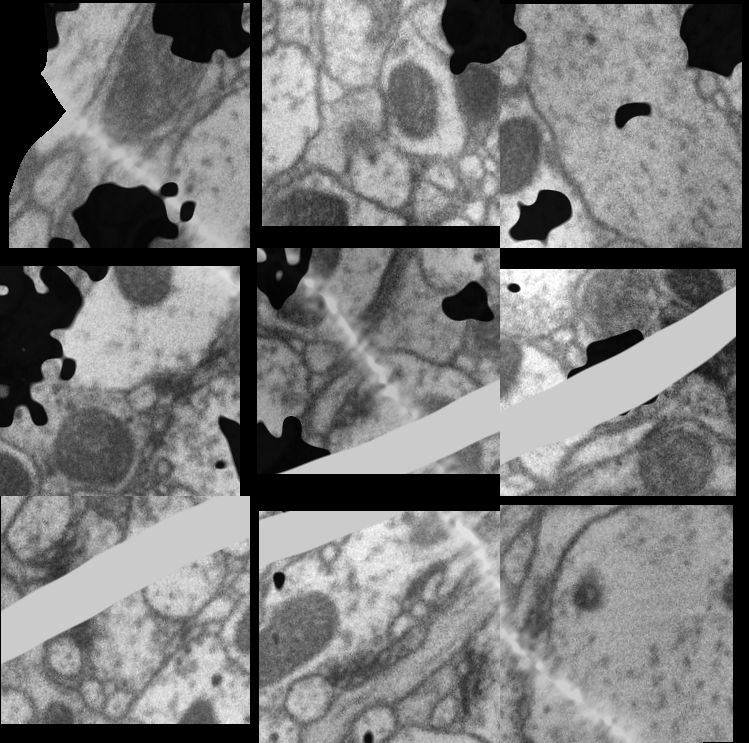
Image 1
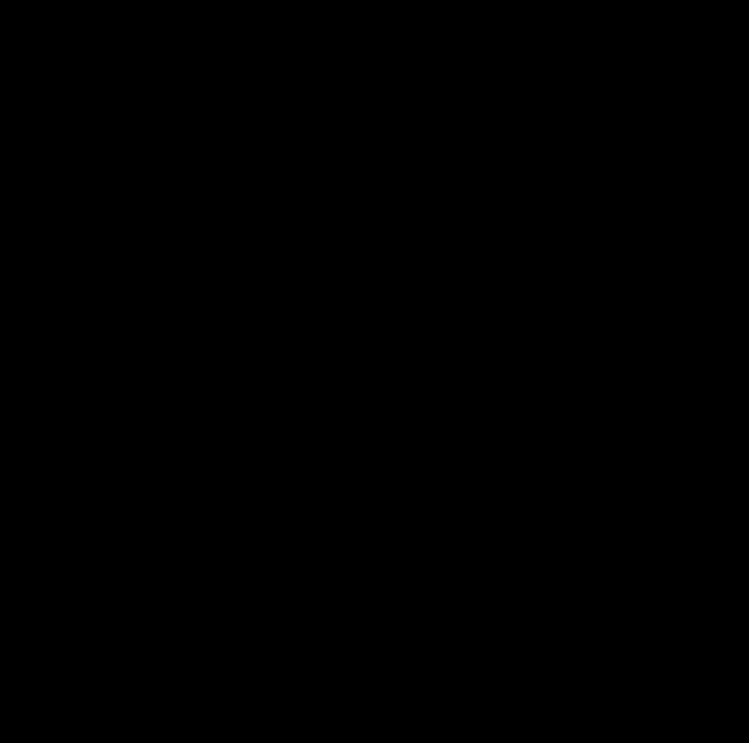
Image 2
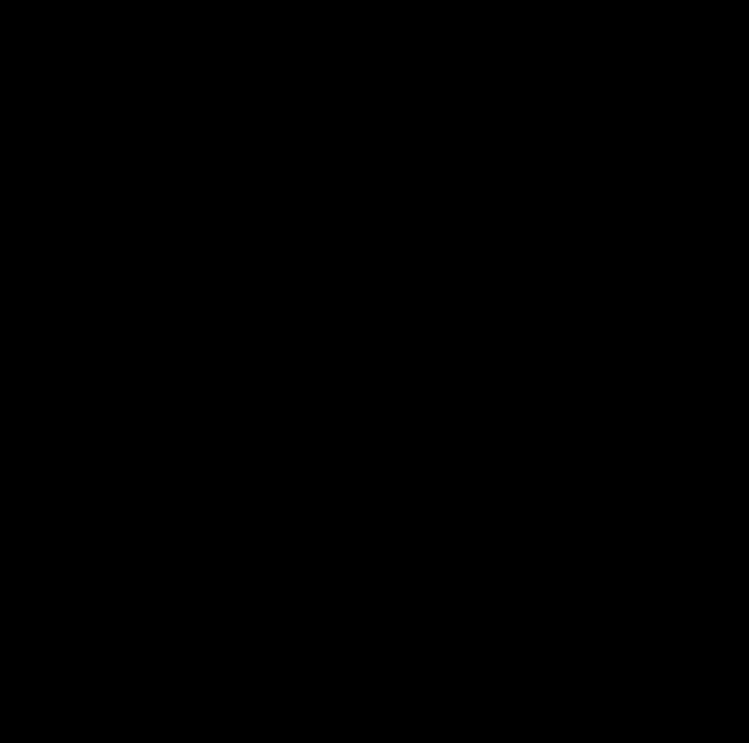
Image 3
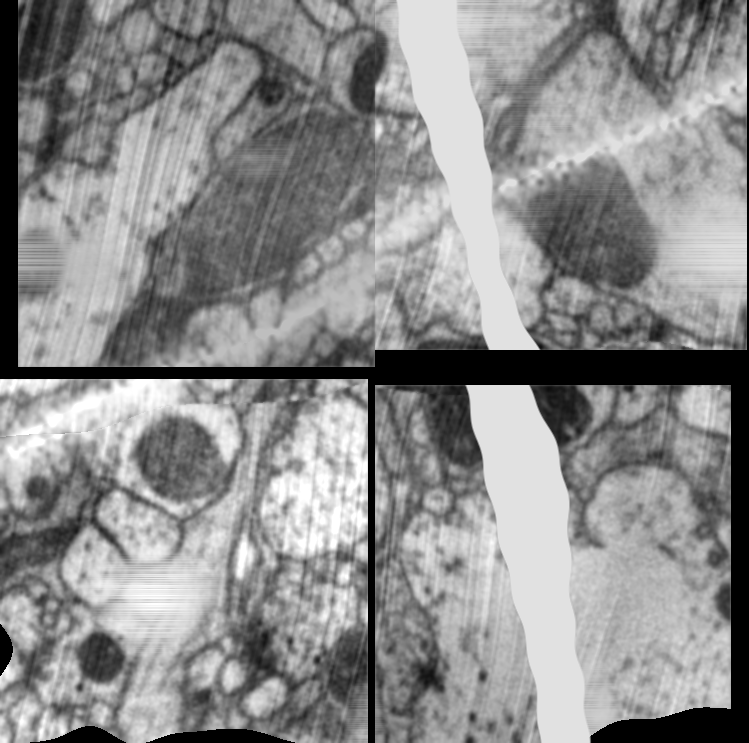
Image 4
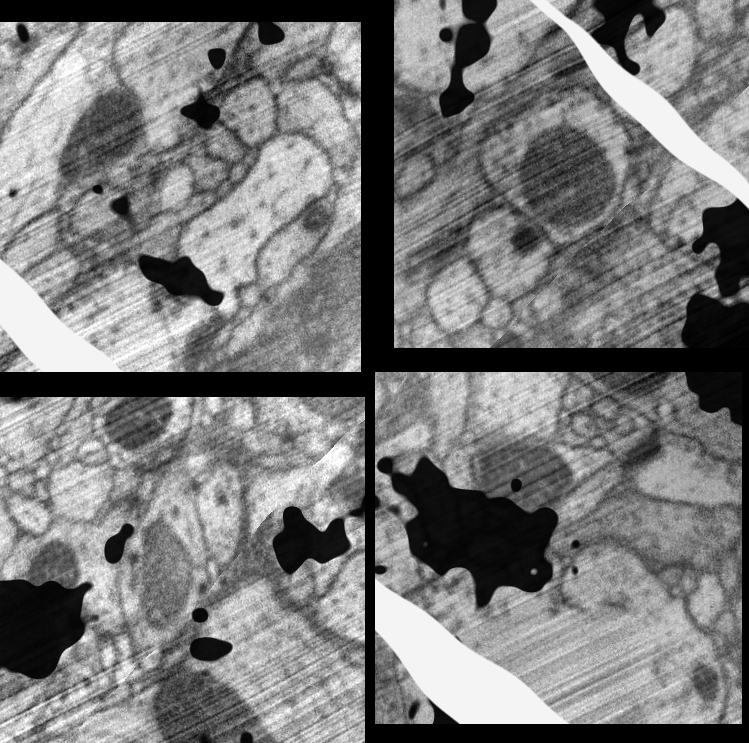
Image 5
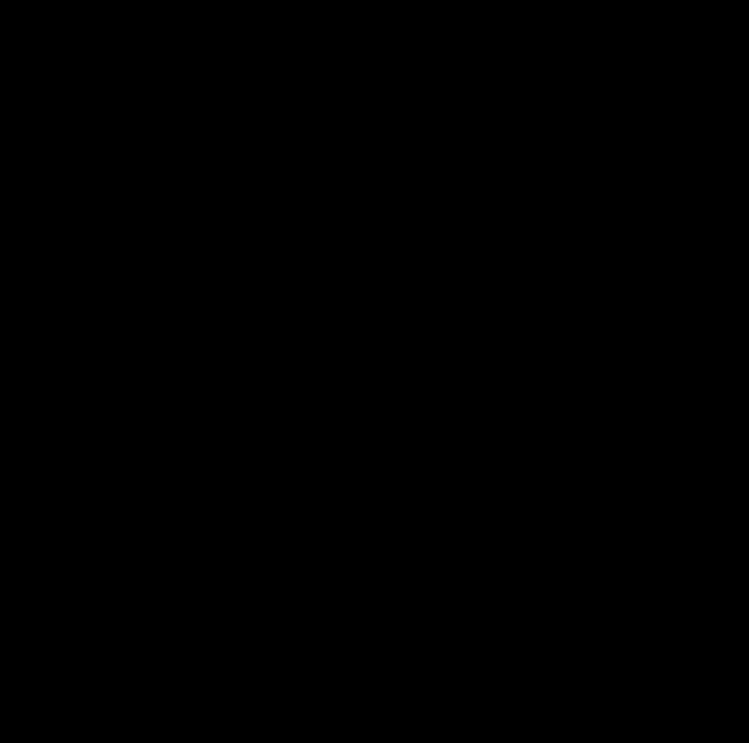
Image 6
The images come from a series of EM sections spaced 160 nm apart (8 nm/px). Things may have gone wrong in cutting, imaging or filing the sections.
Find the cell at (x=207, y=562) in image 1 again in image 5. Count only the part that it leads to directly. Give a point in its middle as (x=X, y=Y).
(x=457, y=297)

